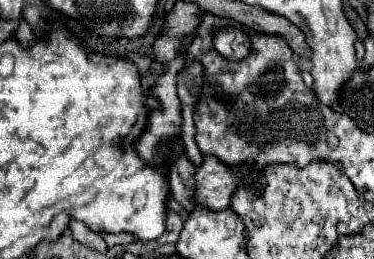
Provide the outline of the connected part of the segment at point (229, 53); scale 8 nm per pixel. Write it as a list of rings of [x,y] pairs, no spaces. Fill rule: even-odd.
[[[222,28],[214,34],[214,48],[226,60],[242,60],[250,52],[250,38],[246,32],[236,28]]]

